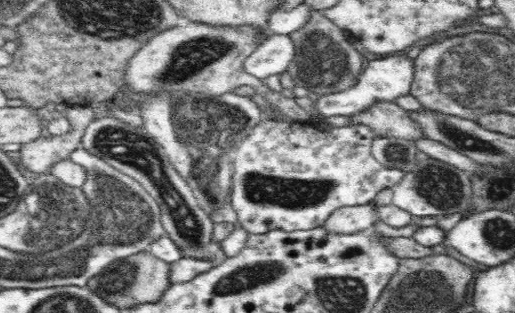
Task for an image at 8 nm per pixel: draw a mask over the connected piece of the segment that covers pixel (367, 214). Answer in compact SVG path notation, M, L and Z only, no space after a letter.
M372 204L349 206L334 210L322 226L333 233L355 233L358 230L372 229L378 220L377 207Z

